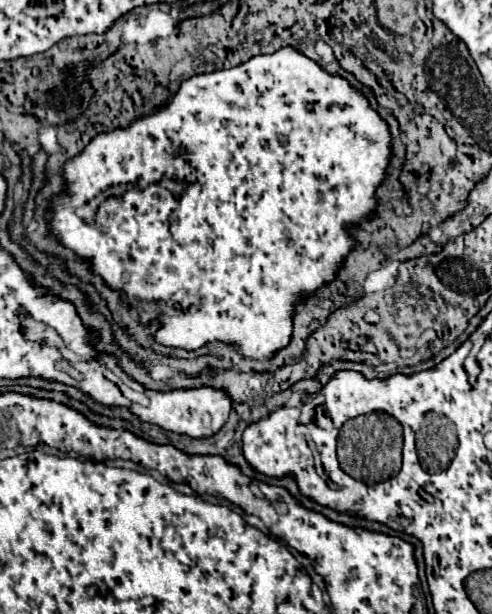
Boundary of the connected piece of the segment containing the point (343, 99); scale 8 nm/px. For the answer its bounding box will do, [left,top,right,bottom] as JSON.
[50,46,390,358]

